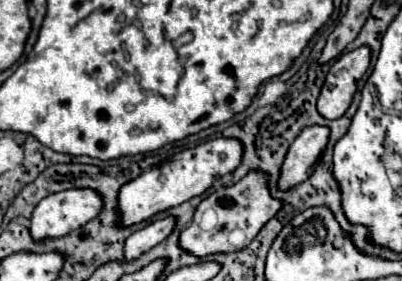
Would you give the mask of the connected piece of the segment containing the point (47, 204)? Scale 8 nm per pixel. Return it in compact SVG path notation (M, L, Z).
M68 189L68 191L52 193L36 205L36 209L30 217L30 235L36 243L40 243L42 239L64 237L70 231L74 231L74 229L82 227L84 223L88 223L90 219L94 219L100 213L100 209L102 209L102 199L92 189Z

